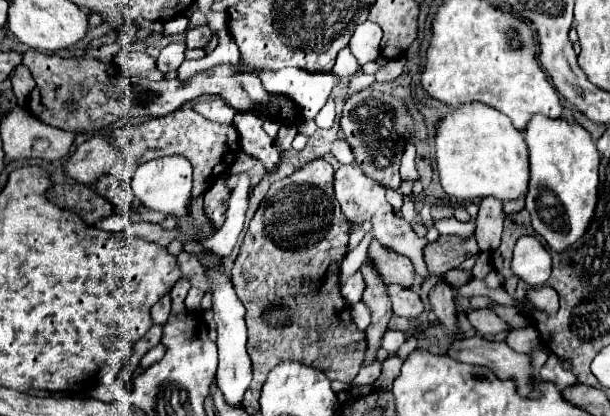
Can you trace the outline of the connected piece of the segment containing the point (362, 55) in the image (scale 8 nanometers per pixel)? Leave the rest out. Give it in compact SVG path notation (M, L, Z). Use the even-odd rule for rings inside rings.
M363 23L363 25L355 27L349 49L355 55L355 59L361 65L365 65L365 63L381 57L379 43L381 43L381 27L375 23Z

